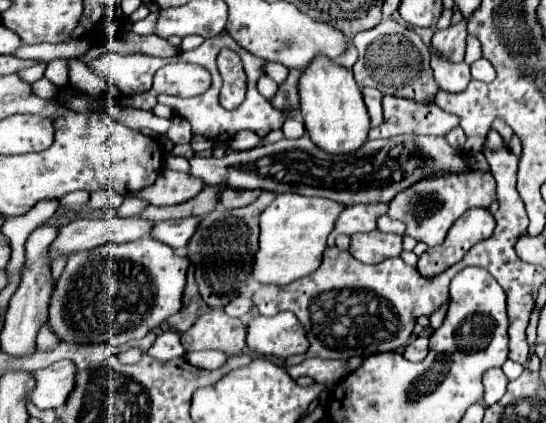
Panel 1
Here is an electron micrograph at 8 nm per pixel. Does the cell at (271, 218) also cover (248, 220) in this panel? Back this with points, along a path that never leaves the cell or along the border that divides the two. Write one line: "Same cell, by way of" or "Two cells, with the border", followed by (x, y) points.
Two cells, with the border (252, 283), (251, 272), (256, 251), (259, 247), (259, 220), (261, 214), (274, 201), (277, 194)

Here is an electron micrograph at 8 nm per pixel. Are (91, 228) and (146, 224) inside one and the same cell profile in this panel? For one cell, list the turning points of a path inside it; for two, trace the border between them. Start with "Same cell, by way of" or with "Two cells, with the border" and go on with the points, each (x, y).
Same cell, by way of (118, 224)

